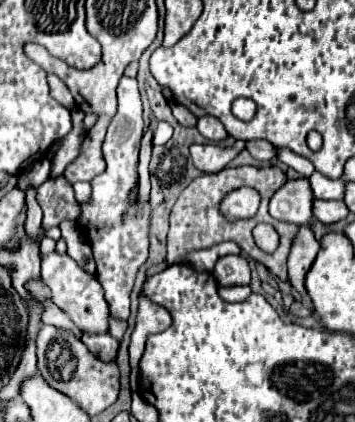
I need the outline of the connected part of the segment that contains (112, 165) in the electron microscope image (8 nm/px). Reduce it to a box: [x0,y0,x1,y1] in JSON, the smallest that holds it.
[77,76,151,318]

